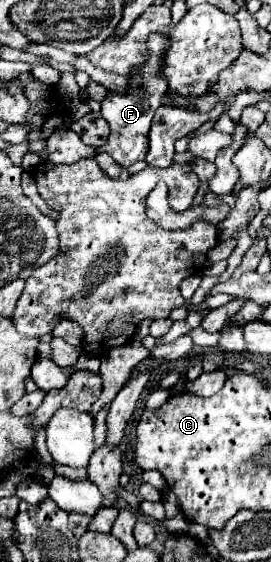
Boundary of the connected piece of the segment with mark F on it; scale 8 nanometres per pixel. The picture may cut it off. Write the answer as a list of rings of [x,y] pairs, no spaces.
[[[151,33],[147,39],[147,61],[131,73],[127,91],[107,91],[105,99],[101,101],[101,115],[107,119],[111,127],[109,143],[103,145],[99,151],[107,151],[121,167],[129,167],[135,161],[143,159],[147,155],[147,133],[151,127],[151,119],[155,115],[155,109],[163,103],[165,91],[167,91],[167,77],[163,77],[163,53],[167,53],[167,37],[163,33]]]

